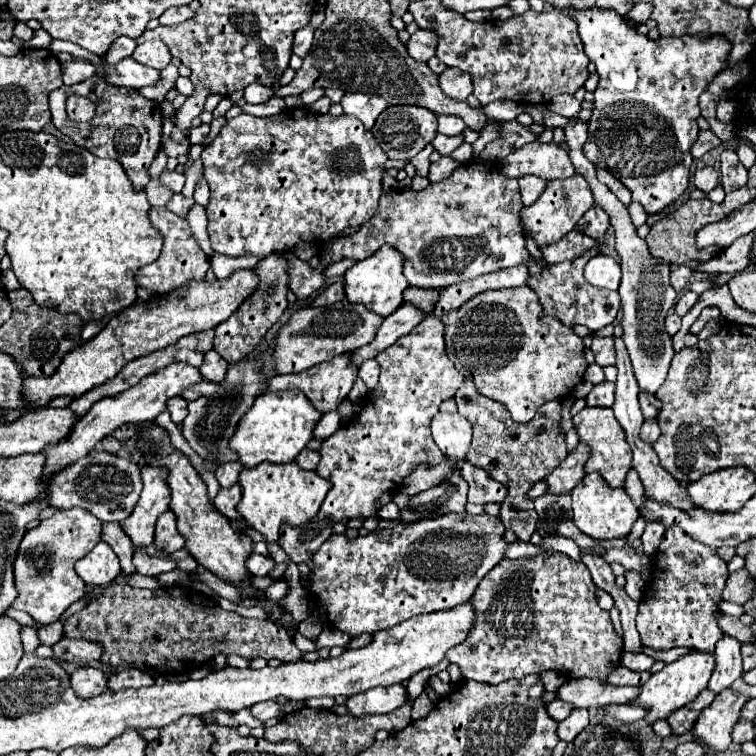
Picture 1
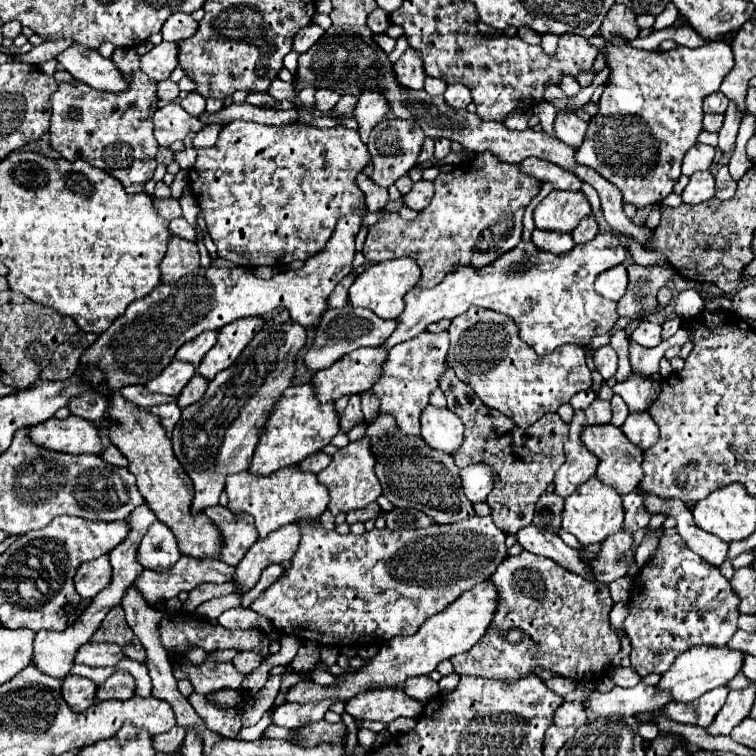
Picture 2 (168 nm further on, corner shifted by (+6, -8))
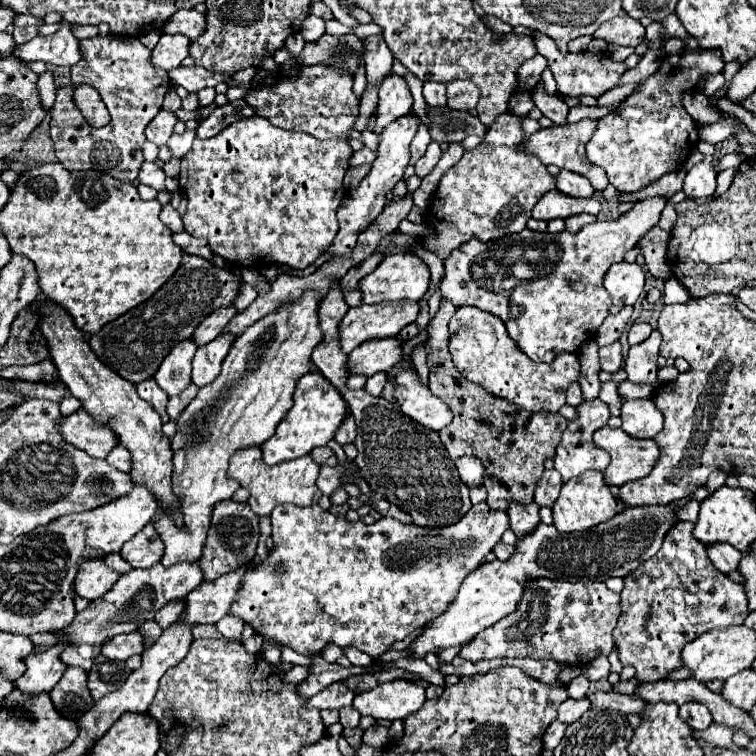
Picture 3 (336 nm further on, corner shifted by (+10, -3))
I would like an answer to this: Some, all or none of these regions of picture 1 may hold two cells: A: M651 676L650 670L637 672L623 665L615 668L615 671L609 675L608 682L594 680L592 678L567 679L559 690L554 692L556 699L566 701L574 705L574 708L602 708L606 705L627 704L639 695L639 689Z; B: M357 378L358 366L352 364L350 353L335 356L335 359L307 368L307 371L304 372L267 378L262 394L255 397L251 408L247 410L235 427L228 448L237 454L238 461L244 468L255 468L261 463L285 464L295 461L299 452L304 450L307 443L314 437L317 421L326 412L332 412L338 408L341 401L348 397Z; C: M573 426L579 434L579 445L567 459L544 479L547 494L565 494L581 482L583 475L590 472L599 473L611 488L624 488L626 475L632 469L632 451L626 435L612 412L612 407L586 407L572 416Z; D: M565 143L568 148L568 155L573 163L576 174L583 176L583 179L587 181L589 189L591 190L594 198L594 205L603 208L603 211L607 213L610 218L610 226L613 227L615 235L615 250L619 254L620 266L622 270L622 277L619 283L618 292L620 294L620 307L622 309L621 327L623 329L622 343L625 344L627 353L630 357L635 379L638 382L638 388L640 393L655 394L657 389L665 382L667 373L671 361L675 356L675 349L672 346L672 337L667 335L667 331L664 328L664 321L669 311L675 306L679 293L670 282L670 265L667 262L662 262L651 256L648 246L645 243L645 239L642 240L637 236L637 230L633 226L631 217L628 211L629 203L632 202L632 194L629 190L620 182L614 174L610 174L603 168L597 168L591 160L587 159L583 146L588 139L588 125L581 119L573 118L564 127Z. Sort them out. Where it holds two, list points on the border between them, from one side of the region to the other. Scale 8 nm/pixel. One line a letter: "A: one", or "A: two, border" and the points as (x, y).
A: two, border (607, 682), (618, 686), (639, 687)
B: two, border (263, 392), (280, 389), (298, 389), (321, 415)
C: two, border (579, 443), (585, 444), (589, 448), (589, 455), (583, 466), (585, 473)
D: two, border (597, 168), (596, 176), (621, 202), (628, 206)

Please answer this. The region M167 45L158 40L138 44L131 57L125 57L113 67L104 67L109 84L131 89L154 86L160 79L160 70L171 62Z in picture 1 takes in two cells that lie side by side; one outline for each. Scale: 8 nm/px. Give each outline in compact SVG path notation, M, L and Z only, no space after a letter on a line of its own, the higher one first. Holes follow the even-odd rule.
M149 40L138 44L131 58L158 71L166 68L172 60L167 45L158 40Z
M125 57L113 67L104 67L104 74L109 84L115 87L131 89L154 86L160 79L160 71L136 62L131 57Z

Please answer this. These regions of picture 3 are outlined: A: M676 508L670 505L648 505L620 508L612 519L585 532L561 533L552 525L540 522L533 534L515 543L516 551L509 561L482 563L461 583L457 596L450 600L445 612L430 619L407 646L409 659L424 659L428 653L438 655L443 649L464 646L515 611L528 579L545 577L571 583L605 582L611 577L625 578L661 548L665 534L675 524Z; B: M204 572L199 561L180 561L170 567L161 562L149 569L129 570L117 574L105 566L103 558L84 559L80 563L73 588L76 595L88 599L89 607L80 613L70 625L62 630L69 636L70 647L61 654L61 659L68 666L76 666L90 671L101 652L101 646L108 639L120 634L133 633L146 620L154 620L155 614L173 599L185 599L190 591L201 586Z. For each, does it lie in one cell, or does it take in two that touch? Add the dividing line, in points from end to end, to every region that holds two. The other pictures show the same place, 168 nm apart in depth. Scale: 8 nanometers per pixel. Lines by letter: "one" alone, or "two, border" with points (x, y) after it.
A: one
B: two, border (120, 574), (108, 591), (90, 602)

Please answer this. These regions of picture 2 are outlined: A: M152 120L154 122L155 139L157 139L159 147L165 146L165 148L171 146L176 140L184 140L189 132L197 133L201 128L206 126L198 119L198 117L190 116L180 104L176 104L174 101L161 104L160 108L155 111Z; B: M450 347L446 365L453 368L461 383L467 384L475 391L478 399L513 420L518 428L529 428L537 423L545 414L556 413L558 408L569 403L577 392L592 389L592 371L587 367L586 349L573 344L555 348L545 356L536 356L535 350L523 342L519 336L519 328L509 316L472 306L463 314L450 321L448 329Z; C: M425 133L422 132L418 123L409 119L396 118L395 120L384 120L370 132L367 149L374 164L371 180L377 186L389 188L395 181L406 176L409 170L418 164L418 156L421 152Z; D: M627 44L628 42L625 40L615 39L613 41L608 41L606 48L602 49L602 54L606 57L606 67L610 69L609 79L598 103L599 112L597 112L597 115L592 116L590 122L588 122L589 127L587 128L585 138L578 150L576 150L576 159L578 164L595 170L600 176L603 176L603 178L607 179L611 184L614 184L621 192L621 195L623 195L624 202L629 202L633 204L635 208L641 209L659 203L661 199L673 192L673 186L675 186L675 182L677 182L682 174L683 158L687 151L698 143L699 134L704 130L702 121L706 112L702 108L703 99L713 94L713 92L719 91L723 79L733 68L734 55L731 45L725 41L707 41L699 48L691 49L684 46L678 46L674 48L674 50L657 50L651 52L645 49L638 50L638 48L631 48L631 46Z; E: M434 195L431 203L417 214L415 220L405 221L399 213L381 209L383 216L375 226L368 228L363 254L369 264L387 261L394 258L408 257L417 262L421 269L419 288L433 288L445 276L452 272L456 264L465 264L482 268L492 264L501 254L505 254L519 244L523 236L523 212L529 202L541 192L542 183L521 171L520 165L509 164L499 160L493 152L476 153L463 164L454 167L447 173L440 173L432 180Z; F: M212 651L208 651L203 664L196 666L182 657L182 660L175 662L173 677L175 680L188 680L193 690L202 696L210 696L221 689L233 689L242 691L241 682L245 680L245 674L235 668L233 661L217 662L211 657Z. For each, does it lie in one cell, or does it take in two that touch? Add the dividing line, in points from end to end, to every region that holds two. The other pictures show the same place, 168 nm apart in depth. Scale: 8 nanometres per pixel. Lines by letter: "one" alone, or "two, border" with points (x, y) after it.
A: one
B: one
C: one
D: one
E: one
F: one

